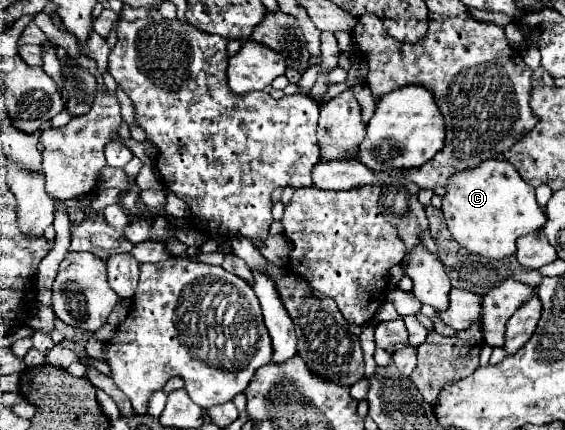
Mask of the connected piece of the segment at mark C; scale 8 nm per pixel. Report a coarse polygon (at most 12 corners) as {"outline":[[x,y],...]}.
{"outline":[[505,159],[455,173],[443,215],[481,257],[547,221]]}

